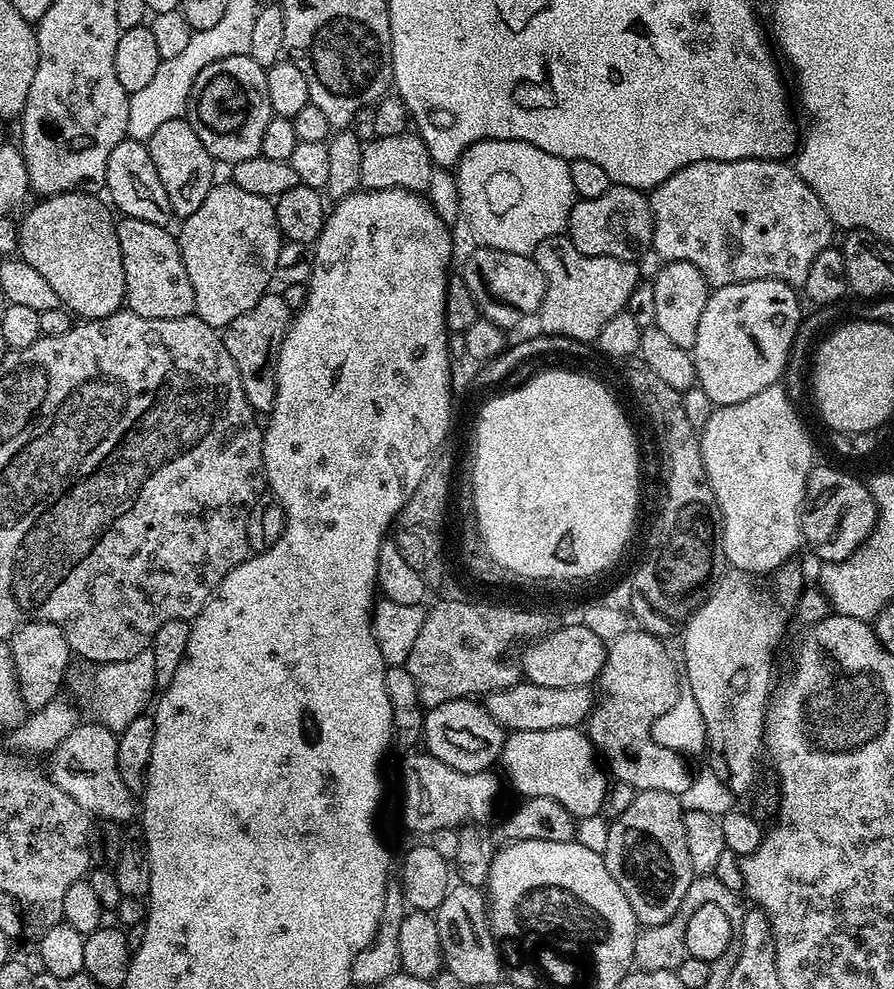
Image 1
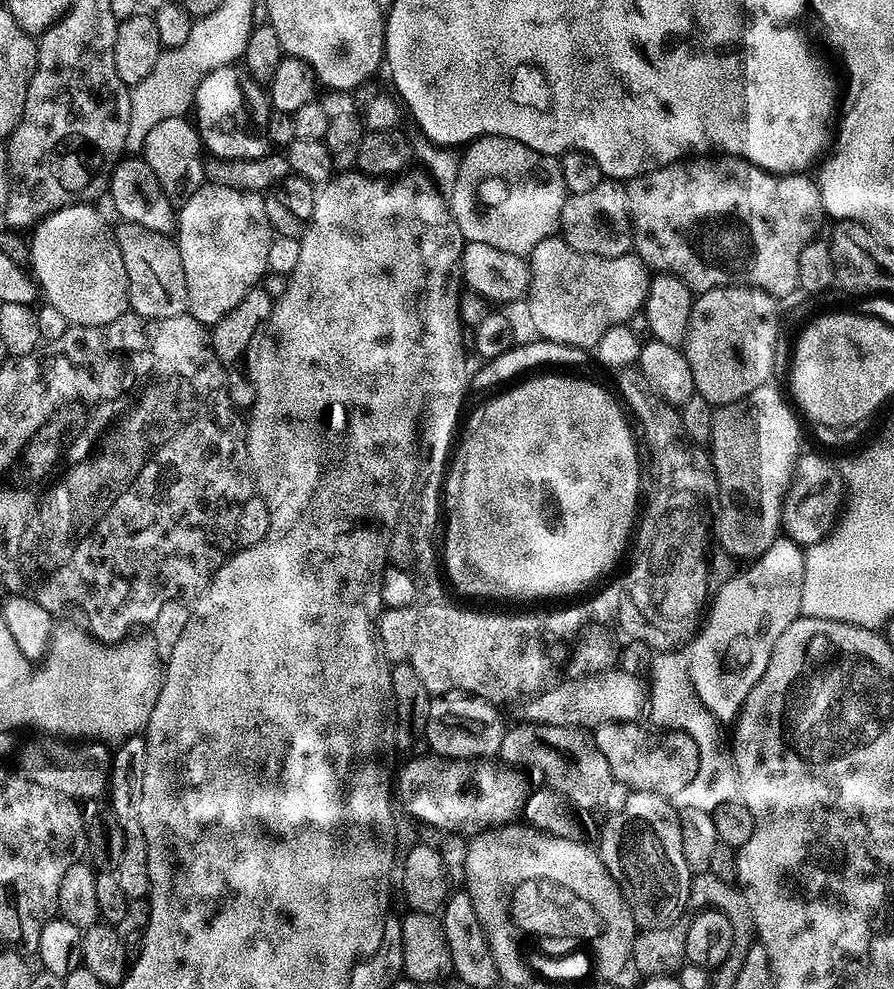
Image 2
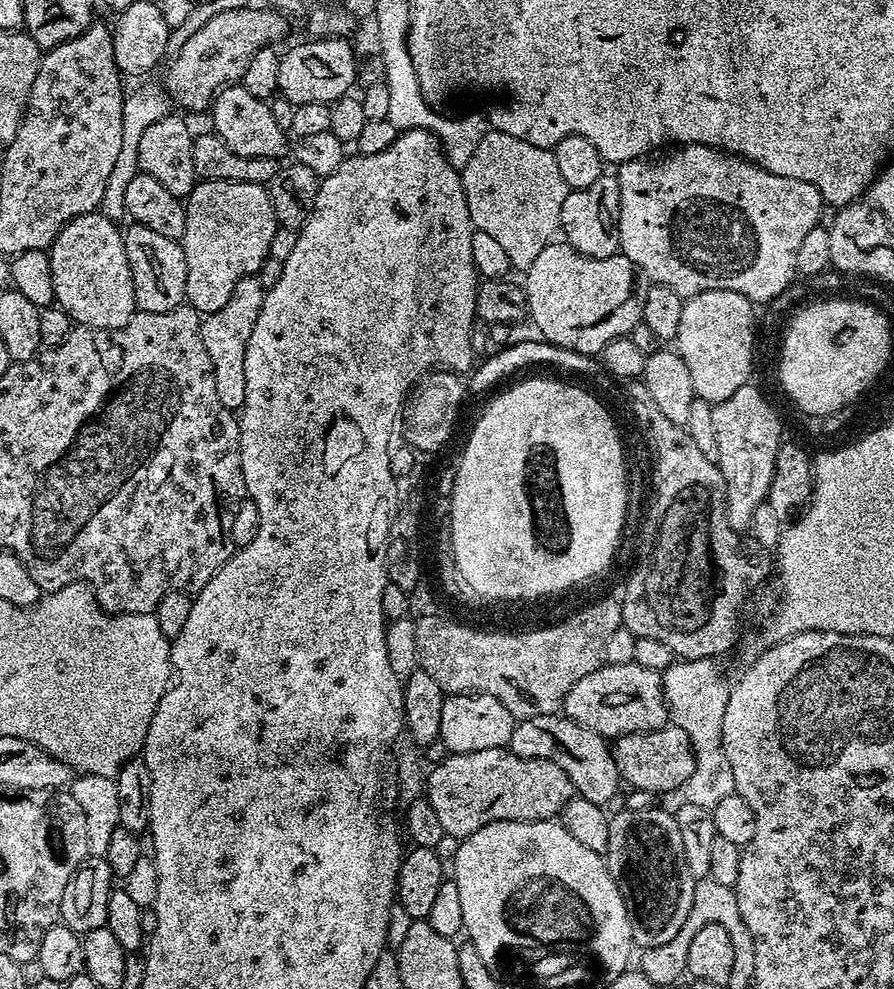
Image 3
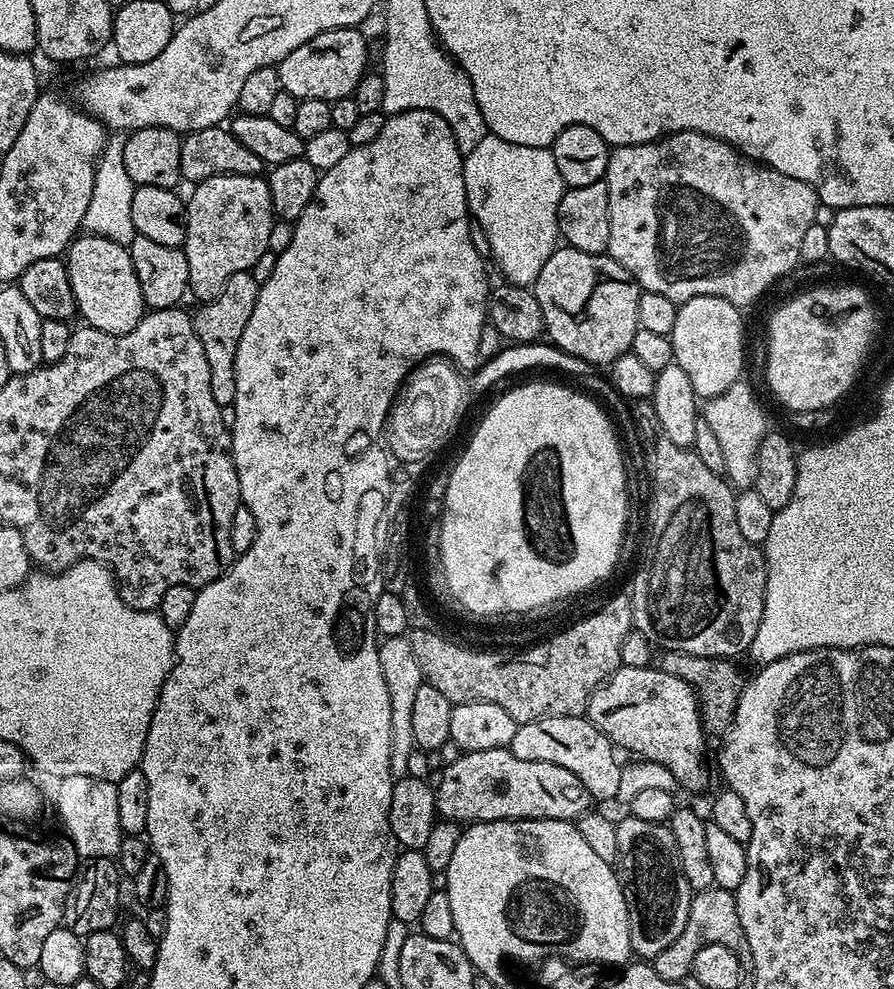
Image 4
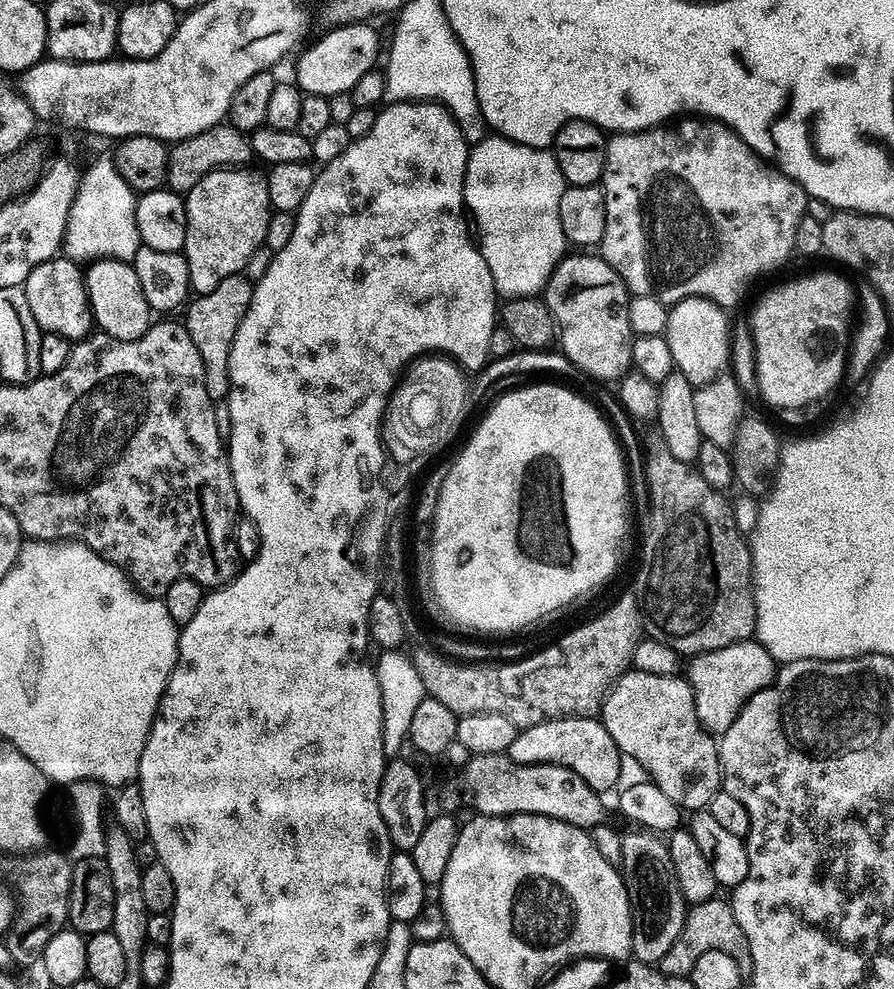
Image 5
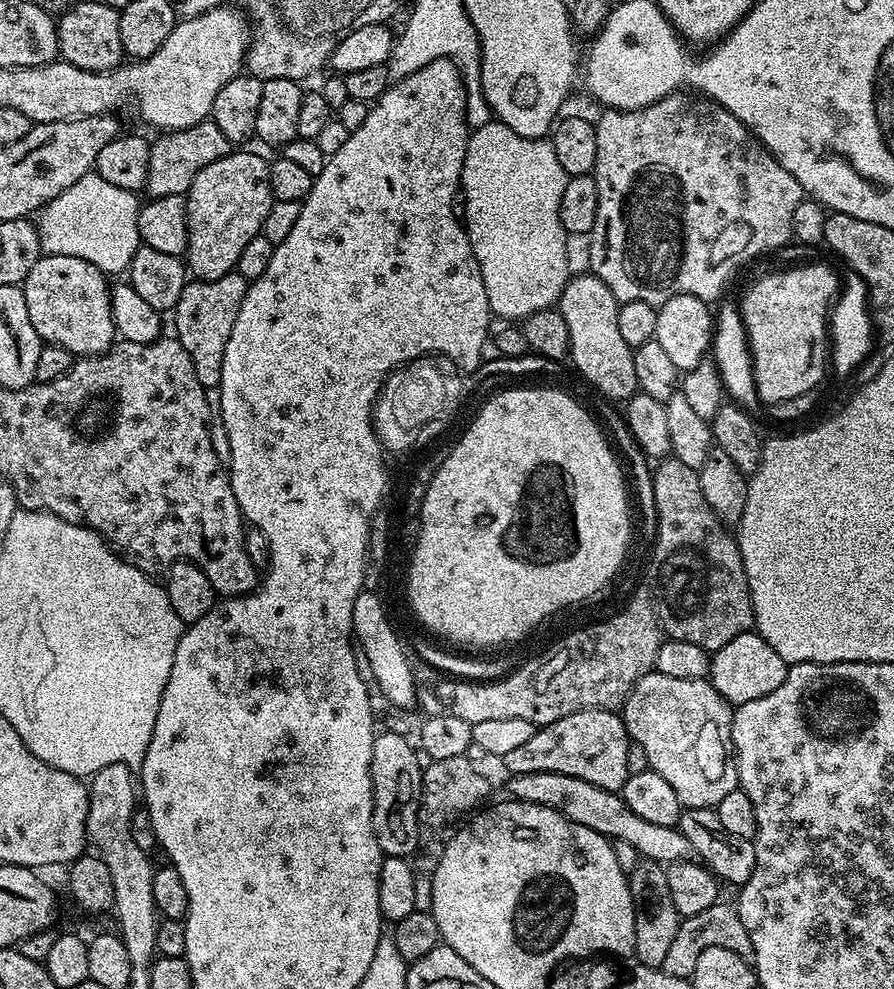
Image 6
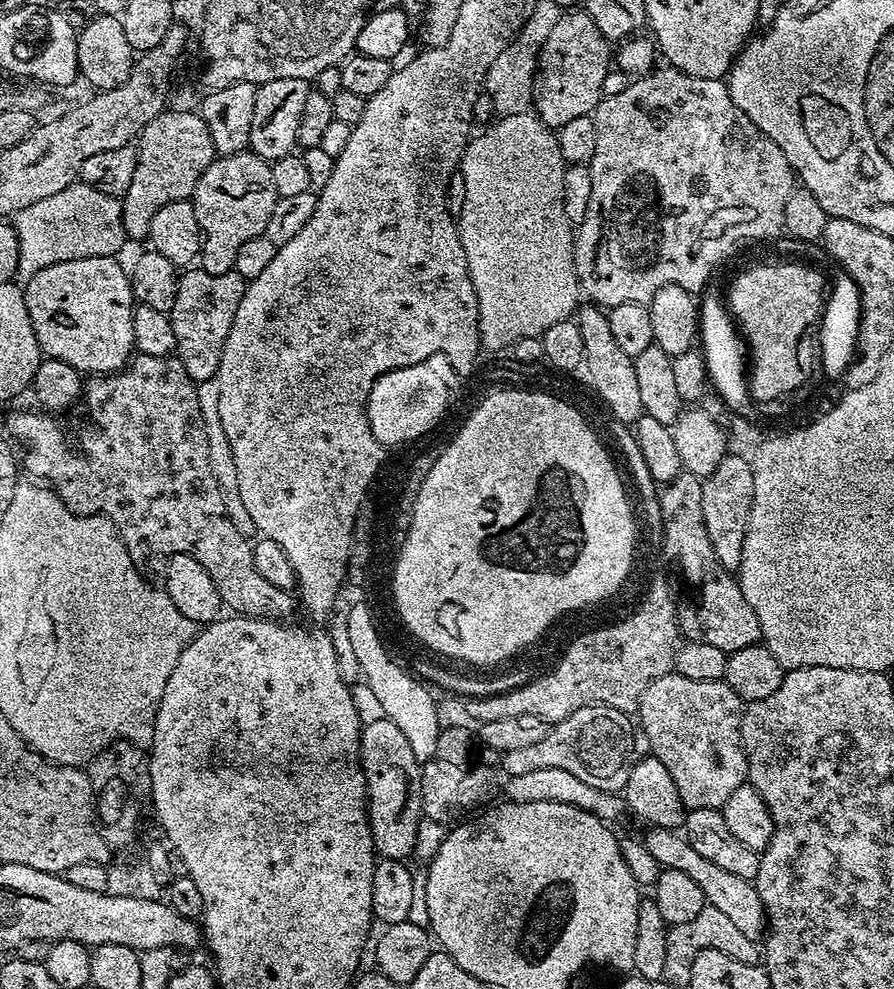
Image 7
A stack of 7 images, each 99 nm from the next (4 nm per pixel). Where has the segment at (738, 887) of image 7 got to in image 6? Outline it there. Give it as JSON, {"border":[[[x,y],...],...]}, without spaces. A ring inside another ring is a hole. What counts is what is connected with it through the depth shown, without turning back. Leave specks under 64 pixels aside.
{"border":[[[553,772],[512,776],[509,781],[511,799],[553,808],[554,811],[561,812],[566,818],[582,826],[590,826],[590,830],[607,836],[611,841],[630,842],[630,846],[634,846],[634,850],[638,850],[638,854],[645,860],[656,860],[667,866],[679,860],[693,859],[690,841],[686,839],[686,834],[680,832],[679,827],[657,826],[655,822],[646,822],[646,818],[634,814],[634,810],[626,806],[620,792],[602,790],[590,782],[582,782],[582,778],[570,778],[566,774]]]}

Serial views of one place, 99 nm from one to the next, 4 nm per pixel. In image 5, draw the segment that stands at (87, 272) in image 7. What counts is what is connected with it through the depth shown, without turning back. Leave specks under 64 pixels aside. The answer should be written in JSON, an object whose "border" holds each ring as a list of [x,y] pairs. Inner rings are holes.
{"border":[[[53,258],[30,270],[22,287],[26,302],[30,302],[34,322],[38,322],[44,332],[53,332],[75,342],[85,339],[93,331],[92,308],[88,305],[88,288],[84,285],[84,277],[81,265],[67,258]]]}

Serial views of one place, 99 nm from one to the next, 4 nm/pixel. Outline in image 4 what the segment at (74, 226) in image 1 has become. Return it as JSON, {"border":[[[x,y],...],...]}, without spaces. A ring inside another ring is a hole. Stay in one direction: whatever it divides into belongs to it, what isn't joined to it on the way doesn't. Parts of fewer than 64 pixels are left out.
{"border":[[[77,235],[76,239],[66,249],[66,267],[72,287],[72,297],[76,299],[76,312],[78,316],[84,319],[81,321],[87,327],[121,336],[130,330],[134,330],[134,326],[138,326],[138,322],[146,314],[146,305],[142,298],[142,286],[138,286],[138,274],[134,274],[132,253],[125,245],[104,236]]]}

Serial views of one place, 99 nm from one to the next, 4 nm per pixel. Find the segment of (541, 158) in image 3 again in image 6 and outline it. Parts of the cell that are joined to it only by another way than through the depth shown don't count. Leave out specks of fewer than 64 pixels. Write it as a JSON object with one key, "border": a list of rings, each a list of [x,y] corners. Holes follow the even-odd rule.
{"border":[[[499,122],[488,123],[471,133],[460,175],[464,197],[462,223],[470,238],[474,258],[478,258],[482,282],[486,282],[488,304],[504,322],[520,322],[538,310],[553,307],[568,285],[570,237],[560,221],[562,190],[566,190],[568,177],[547,139],[522,138],[514,134],[510,126]]]}

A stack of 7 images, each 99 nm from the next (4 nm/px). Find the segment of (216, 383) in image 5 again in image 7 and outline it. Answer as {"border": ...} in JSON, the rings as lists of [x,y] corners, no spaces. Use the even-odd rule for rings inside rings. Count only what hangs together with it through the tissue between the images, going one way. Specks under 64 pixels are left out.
{"border":[[[192,266],[180,272],[178,298],[174,298],[170,315],[176,335],[175,355],[180,357],[182,366],[186,366],[186,374],[190,374],[192,380],[199,382],[216,378],[216,371],[222,362],[222,350],[226,346],[230,326],[234,326],[234,314],[238,314],[238,302],[242,302],[245,287],[246,281],[235,270],[226,274],[210,274],[199,266]]]}

